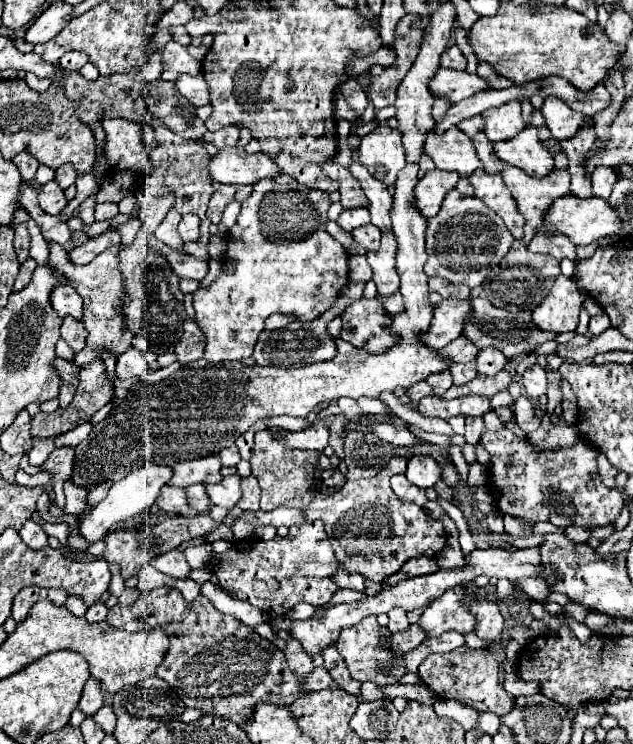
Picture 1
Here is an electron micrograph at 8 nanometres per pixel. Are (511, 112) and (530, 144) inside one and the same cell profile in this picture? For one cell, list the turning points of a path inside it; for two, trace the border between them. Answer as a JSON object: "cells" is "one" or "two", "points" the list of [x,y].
{"cells":"two","points":[[492,143],[499,143],[501,140],[508,140],[514,138],[523,128],[526,128],[526,125]]}

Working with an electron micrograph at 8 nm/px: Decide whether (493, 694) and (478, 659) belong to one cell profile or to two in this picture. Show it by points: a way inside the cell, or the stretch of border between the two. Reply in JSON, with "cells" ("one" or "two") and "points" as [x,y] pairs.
{"cells":"one","points":[[489,684]]}

